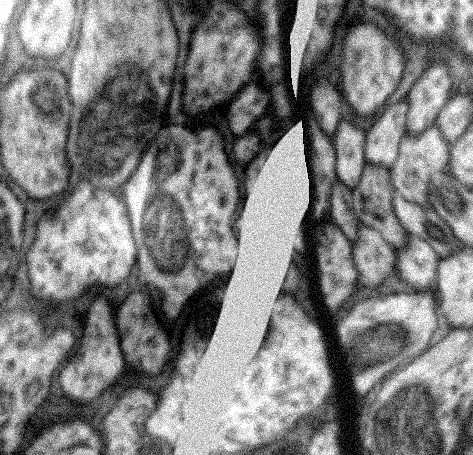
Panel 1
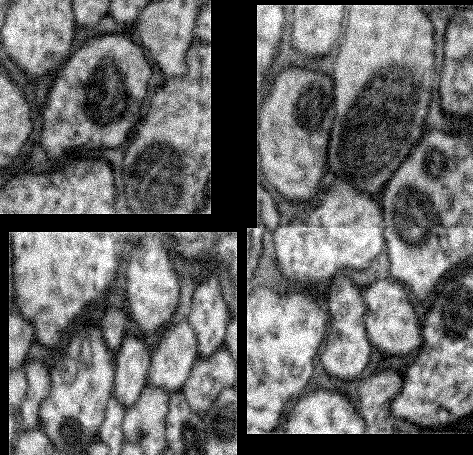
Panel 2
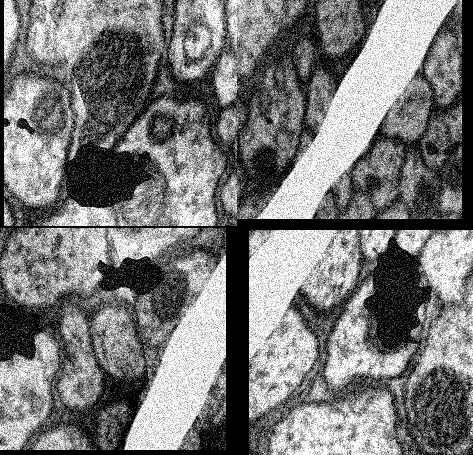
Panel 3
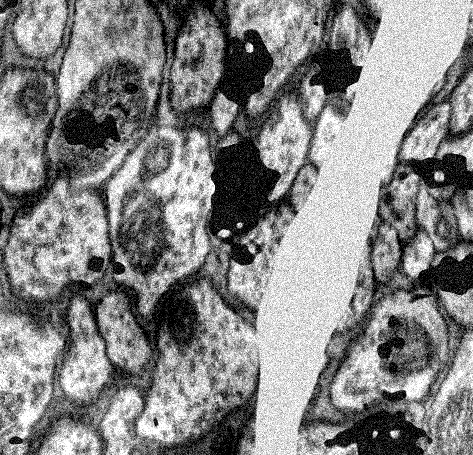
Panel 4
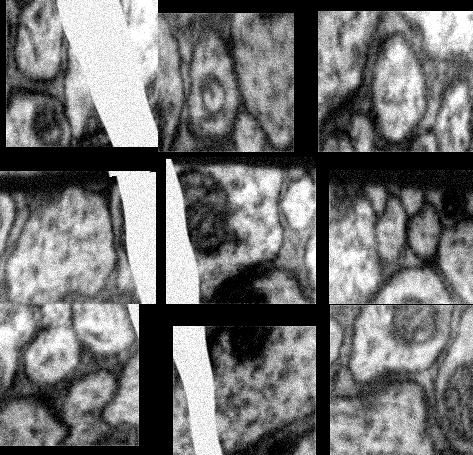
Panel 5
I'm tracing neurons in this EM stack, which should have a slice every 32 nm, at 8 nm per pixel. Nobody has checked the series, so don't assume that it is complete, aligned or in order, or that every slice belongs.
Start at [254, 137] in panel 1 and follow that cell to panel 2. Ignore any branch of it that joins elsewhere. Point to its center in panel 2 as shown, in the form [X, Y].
[16, 387]

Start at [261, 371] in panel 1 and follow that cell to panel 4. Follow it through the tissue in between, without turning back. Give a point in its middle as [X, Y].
[207, 352]

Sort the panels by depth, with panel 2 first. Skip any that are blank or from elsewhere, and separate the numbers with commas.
2, 3, 5, 4, 1

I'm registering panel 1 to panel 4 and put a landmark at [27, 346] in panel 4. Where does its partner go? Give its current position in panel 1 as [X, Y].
[31, 344]

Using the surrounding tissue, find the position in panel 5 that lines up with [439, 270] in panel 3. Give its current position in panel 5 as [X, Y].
[460, 274]

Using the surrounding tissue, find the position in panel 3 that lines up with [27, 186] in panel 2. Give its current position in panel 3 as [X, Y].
[308, 416]

